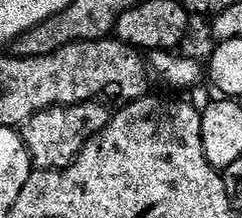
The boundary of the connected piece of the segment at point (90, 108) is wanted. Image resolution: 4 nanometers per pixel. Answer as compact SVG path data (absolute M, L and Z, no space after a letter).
M103 100L79 101L76 105L55 105L38 111L22 126L24 146L36 169L65 169L86 147L91 137L99 137L110 120Z

